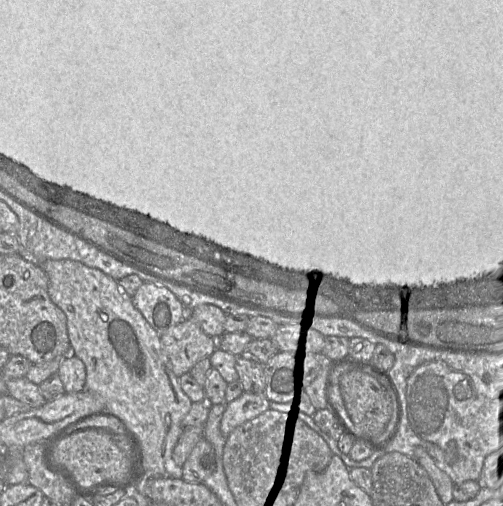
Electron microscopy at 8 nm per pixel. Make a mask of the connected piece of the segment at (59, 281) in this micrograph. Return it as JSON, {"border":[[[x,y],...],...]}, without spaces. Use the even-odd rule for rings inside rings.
{"border":[[[70,259],[47,260],[39,264],[41,265],[42,269],[46,272],[49,278],[48,294],[50,299],[66,315],[68,336],[72,346],[71,353],[80,358],[85,364],[86,382],[84,390],[89,391],[90,393],[94,394],[102,400],[104,410],[99,411],[99,413],[102,413],[104,415],[111,414],[122,421],[122,423],[125,425],[127,429],[127,432],[125,433],[131,437],[131,439],[136,445],[138,451],[138,474],[140,478],[140,483],[144,480],[144,478],[153,477],[170,477],[174,479],[181,479],[182,467],[179,467],[173,461],[172,452],[183,432],[182,420],[185,417],[185,415],[189,412],[192,405],[192,401],[182,390],[179,383],[179,378],[175,375],[175,373],[172,370],[169,359],[161,344],[161,335],[159,335],[151,327],[151,325],[146,321],[143,315],[135,308],[132,302],[132,297],[130,297],[122,291],[120,286],[118,285],[118,280],[113,279],[101,270],[88,267],[81,262]]]}

